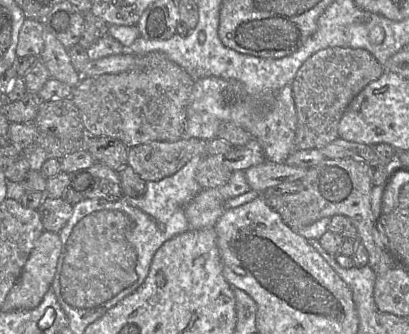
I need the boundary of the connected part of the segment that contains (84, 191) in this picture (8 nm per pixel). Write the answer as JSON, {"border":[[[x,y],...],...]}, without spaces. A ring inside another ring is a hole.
{"border":[[[95,162],[92,166],[69,173],[70,182],[62,199],[74,205],[85,199],[105,199],[115,201],[124,194],[118,172]]]}

